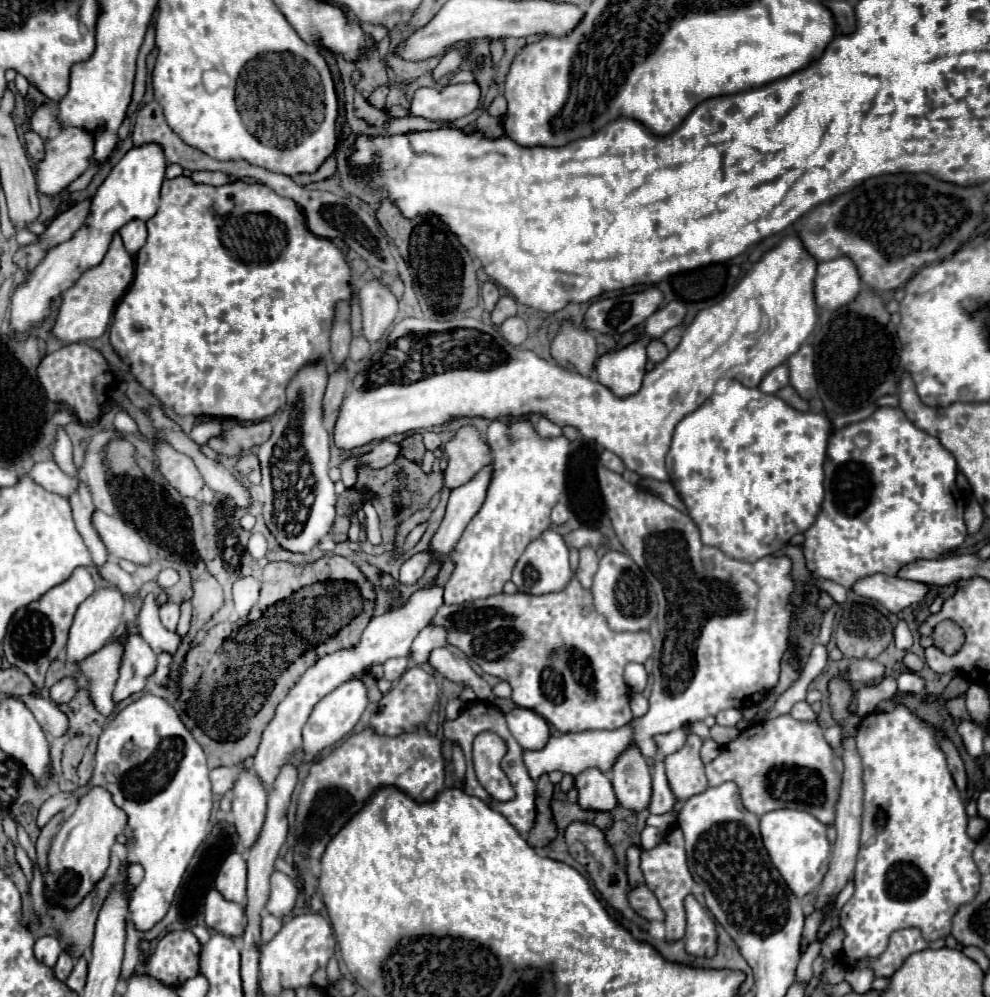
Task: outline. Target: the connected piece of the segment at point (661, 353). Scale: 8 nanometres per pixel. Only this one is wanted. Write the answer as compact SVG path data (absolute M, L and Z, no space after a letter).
M652 339L652 341L648 343L646 351L648 351L648 359L650 359L654 365L656 365L656 363L660 363L662 359L666 359L666 355L668 355L666 345L664 345L662 341L658 341L658 339Z

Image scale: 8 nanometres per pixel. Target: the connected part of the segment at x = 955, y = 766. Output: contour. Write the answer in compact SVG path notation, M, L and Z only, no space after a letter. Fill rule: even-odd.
M944 739L944 741L942 741L942 749L944 749L944 753L946 753L948 769L950 769L952 777L954 777L954 781L956 781L956 787L958 787L960 791L966 791L968 775L966 775L966 769L964 769L964 761L962 761L962 757L958 755L958 751L956 751L956 747L952 745L950 739Z

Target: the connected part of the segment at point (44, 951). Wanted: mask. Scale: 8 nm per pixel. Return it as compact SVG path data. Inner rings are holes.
M40 937L34 945L34 955L38 961L42 961L48 967L54 967L58 955L62 953L62 947L56 937Z

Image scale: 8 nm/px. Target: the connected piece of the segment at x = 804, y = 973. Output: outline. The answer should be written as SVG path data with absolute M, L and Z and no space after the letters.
M812 947L812 949L808 949L806 951L806 955L802 955L802 959L800 959L800 963L798 963L798 981L808 981L810 977L812 977L812 961L814 961L814 957L818 955L818 951Z

